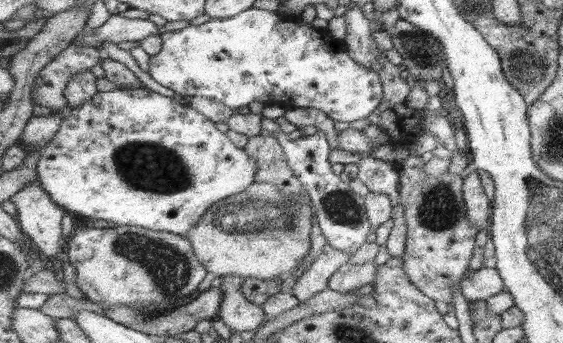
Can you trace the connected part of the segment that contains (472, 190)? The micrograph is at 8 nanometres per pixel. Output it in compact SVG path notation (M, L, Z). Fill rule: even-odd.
M472 171L464 178L463 195L471 225L479 230L489 230L493 213L492 200L488 198L477 171Z

